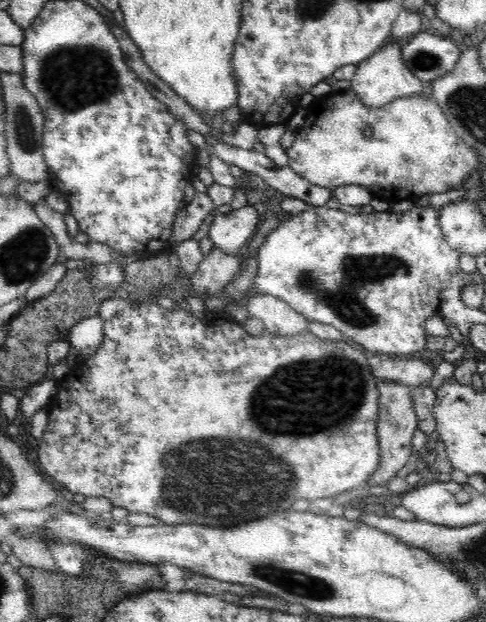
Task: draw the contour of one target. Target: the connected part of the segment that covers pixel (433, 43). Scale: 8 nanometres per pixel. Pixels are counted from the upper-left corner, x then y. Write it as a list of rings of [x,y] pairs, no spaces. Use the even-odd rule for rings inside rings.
[[[430,31],[416,34],[401,50],[404,65],[422,81],[429,82],[452,71],[461,54],[452,40]]]

